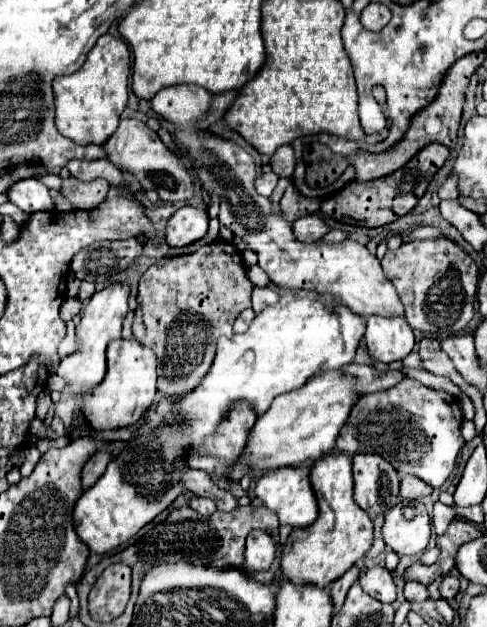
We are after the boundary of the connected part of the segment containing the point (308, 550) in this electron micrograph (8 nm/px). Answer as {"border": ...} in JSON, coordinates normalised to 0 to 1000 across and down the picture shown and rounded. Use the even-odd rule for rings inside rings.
{"border":[[[688,721],[684,730],[659,730],[647,737],[639,750],[643,762],[643,781],[655,801],[655,826],[630,839],[630,842],[602,842],[585,871],[581,871],[581,887],[577,887],[577,909],[585,922],[610,935],[655,935],[671,938],[680,928],[700,922],[737,890],[745,890],[762,868],[766,868],[766,833],[754,823],[749,813],[741,813],[729,797],[725,797],[725,756],[721,756],[721,727],[708,721]]]}

